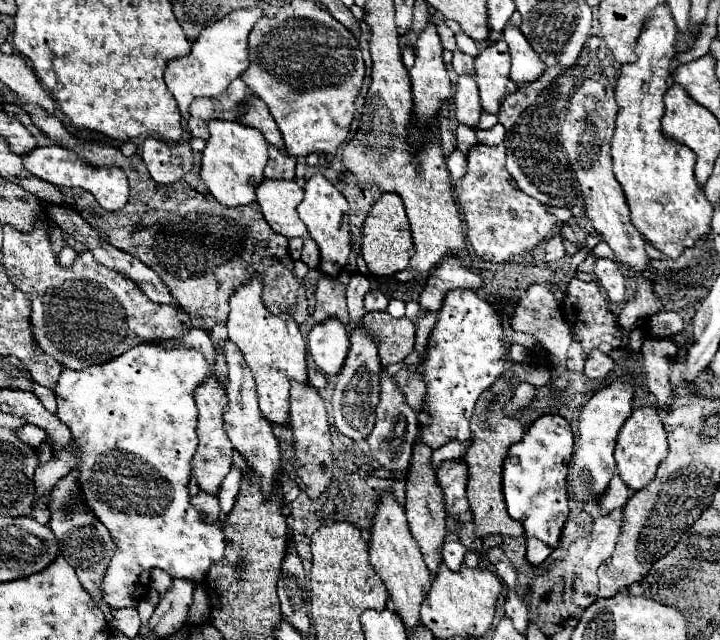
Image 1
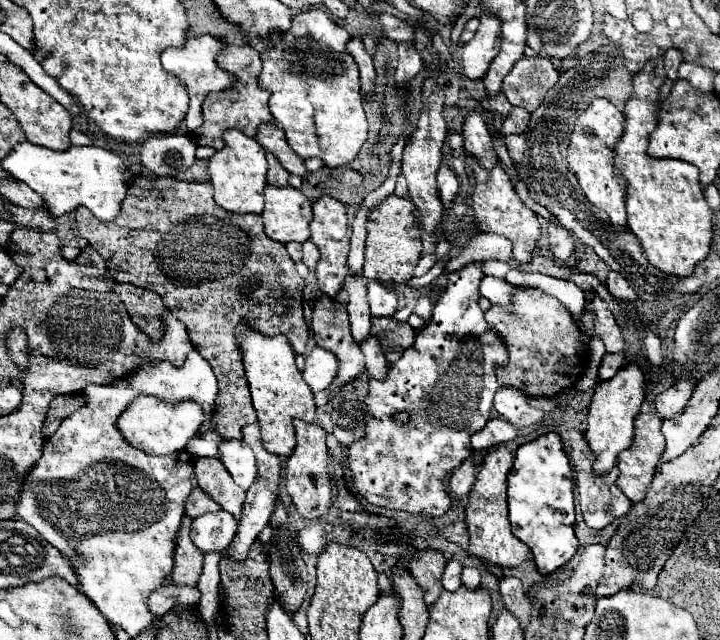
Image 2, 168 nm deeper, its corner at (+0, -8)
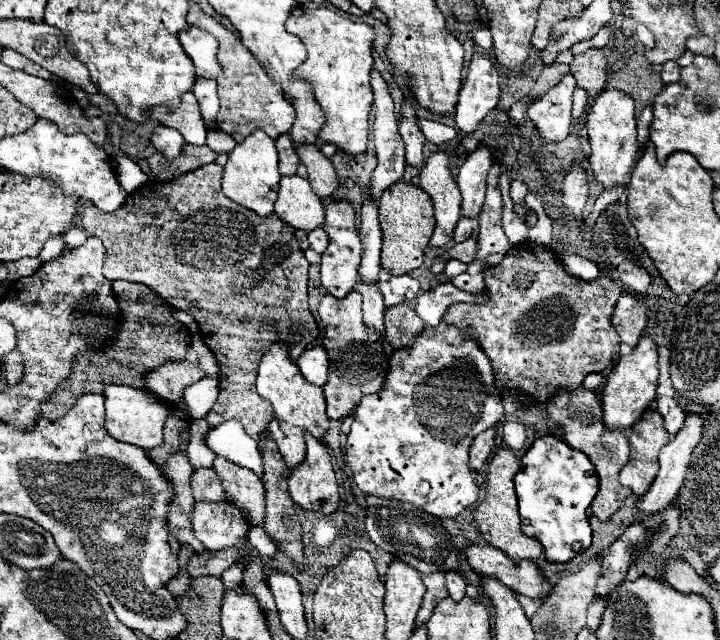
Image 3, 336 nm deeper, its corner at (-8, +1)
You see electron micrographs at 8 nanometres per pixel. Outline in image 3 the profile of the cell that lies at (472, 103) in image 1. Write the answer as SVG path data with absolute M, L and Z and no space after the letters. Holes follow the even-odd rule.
M481 143L479 149L469 153L465 163L459 167L457 185L463 195L461 205L463 217L479 217L485 201L485 185L491 165L493 165L493 149Z

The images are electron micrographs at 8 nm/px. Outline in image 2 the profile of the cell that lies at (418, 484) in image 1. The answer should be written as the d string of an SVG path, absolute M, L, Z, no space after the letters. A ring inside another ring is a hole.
M425 548L425 550L419 550L415 560L409 562L409 572L415 576L415 580L419 582L419 586L425 590L425 602L431 606L443 586L441 586L441 576L443 576L443 570L445 570L445 556L441 550L433 550L433 548Z

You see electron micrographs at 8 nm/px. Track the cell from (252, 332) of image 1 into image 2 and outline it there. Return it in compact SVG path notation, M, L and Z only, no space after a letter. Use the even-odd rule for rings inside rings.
M245 320L235 328L235 336L237 336L237 346L243 358L245 376L249 380L253 408L257 410L257 418L261 424L263 444L269 452L275 452L279 456L289 456L295 448L295 430L291 420L301 418L305 422L313 422L313 416L315 416L313 392L305 384L301 372L295 366L297 354L293 354L291 344L285 336L281 334L273 338L263 336L255 328L251 328Z

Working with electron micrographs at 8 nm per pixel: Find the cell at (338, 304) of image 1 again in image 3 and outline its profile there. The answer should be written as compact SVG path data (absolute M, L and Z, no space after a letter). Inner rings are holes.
M349 293L343 299L325 295L319 305L319 317L323 321L325 333L321 345L329 355L329 381L323 385L327 399L327 417L341 421L355 413L357 403L369 395L381 391L385 375L389 371L389 349L385 337L377 331L369 331L363 323L361 295Z

